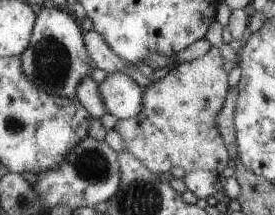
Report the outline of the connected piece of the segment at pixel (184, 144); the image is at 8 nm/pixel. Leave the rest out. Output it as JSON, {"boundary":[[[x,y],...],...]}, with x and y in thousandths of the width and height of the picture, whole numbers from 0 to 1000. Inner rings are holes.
{"boundary":[[[775,209],[764,233],[742,256],[716,274],[695,284],[669,284],[662,298],[647,298],[625,326],[618,326],[593,363],[578,372],[542,381],[535,405],[520,405],[516,419],[516,507],[473,553],[447,553],[444,563],[425,563],[418,586],[407,595],[440,633],[447,660],[455,660],[455,688],[447,702],[462,702],[480,716],[498,744],[509,744],[549,800],[585,809],[585,800],[615,800],[622,781],[669,781],[676,800],[742,791],[760,800],[778,800],[782,809],[807,819],[807,795],[840,767],[836,726],[829,716],[829,684],[811,660],[807,633],[793,619],[782,544],[789,526],[807,507],[807,484],[818,474],[822,437],[833,419],[833,377],[825,372],[829,340],[811,316],[815,279],[796,251],[796,214]]]}

